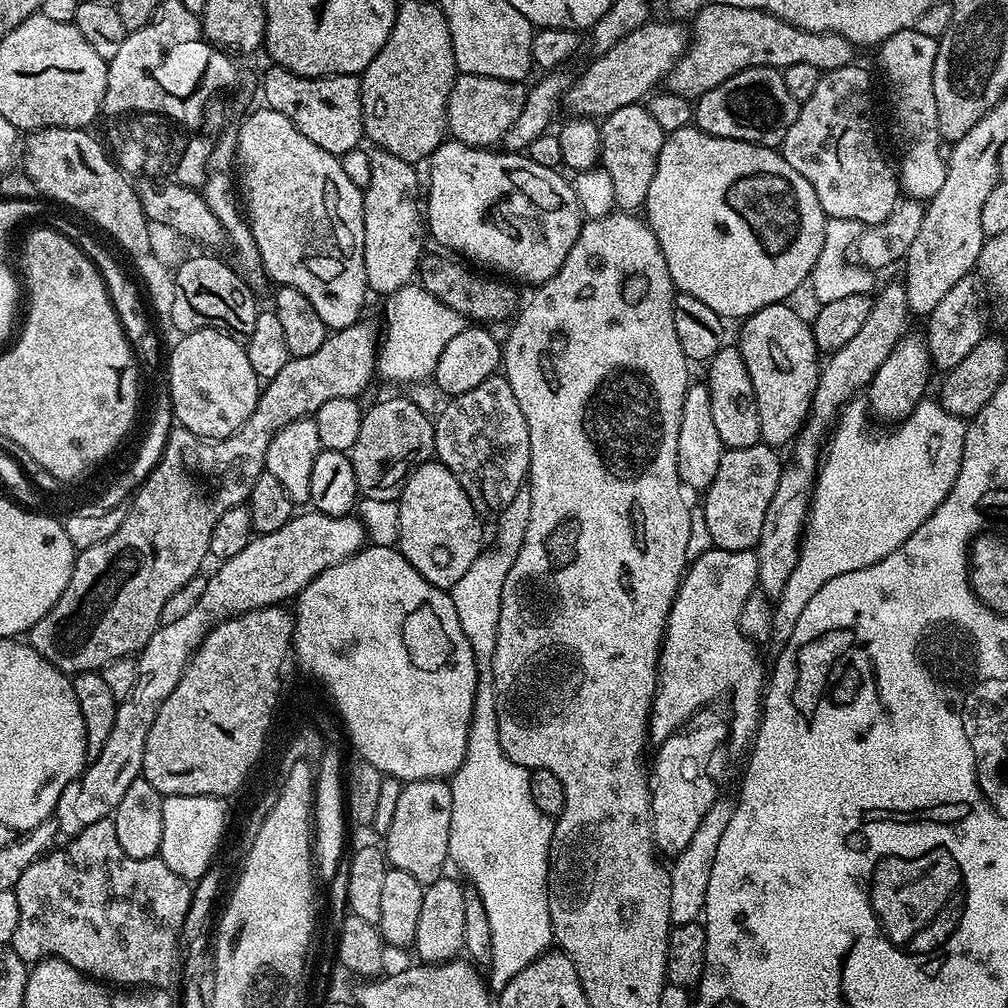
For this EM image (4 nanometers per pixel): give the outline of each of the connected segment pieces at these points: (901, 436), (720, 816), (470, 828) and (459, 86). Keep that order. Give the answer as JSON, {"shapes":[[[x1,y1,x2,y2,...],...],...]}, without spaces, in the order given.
{"shapes":[[[853,398,845,404,834,424,836,441,832,449,827,449,816,474,816,487,812,489,812,502,804,534,800,537,800,553,794,570,790,570,785,588,781,590,772,610,771,634,769,645,773,651,783,648,790,634,794,634,794,622,798,614,806,610,806,602,818,594,820,587,838,574,850,574,850,570,862,570,882,562,886,554,894,554,938,506,950,494,960,473,962,450,964,449,965,421,950,414,940,404,939,399,925,398,906,419,895,425,893,432,872,432,868,425,870,409,863,399]],[[724,796,716,799,702,818,702,822,688,846,673,859,669,869,671,878,670,918,673,925,692,923,701,917,705,904,706,887,709,885,710,866,713,865,714,860,714,850,718,848,718,841,722,838,727,823,730,822,734,808,735,801,733,799,728,800]],[[522,487,518,490,514,502,510,502,510,506,506,506,498,513,495,520,496,552,488,552,488,550,481,551,480,556,474,558,470,570,466,570,466,574,462,574,462,578,458,578,458,582,450,590,450,595,454,602,454,610,458,610,458,622,462,622,462,630,470,642,470,650,474,652,474,658,476,659,476,675,478,679,476,681,474,710,472,711,472,721,470,722,470,730,468,731,466,754,464,755,464,761,459,770,450,778,452,801,450,802,448,859,453,865,456,863,457,866,472,879,471,887,480,896,482,906,486,910,486,922,490,924,490,965,492,964,492,973,487,973,486,984,493,993,498,994,510,982,510,978,522,974,522,970,526,970,526,966,530,966,530,962,534,962,539,956,543,956,545,952,549,951,550,945,553,943,552,919,550,918,550,910,548,909,548,851,550,850,550,842,552,841,552,826,554,820,553,817,542,814,542,810,538,810,538,806,534,806,534,798,530,798,529,769,518,766,518,762,510,762,510,758,506,758,506,754,498,742,496,691,494,690,494,674,492,673,492,655,494,654,494,646,498,642,498,614,502,614,502,586,506,586,506,574,510,574,510,566,514,566,514,562,518,558,518,550,522,550,522,538,526,538,526,525,530,522,530,494,528,493,527,487]],[[460,74,448,95,447,131,451,139,472,148,491,149,504,139,506,130,514,126,514,118,522,114,526,88,523,83,502,78,486,78,478,74]]]}

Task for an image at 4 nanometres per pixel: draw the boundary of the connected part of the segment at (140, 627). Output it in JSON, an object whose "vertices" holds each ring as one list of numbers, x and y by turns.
{"vertices":[[357,322,329,331,328,337,314,350,314,354,291,357,282,371,274,374,272,380,263,385,260,403,246,418,246,422,225,440,206,440,195,436,190,430,173,427,161,460,153,472,136,488,127,505,126,522,98,546,78,553,70,582,58,598,58,602,33,628,26,633,27,643,42,658,46,658,58,671,75,674,77,672,100,672,108,664,121,658,135,657,150,642,156,629,160,627,162,606,170,599,170,594,178,586,186,586,190,578,201,571,204,559,209,559,210,534,214,522,226,514,226,510,241,507,247,501,254,482,265,471,266,450,278,430,295,420,315,417,322,402,330,398,356,398,360,391,371,382,376,371,378,355,378,332,365,322]]}

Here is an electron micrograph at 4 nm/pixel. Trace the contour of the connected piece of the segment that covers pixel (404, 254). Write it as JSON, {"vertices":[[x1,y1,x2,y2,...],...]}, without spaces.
{"vertices":[[373,147,368,157,370,182,362,189,366,282,373,293,381,292,381,297,387,298,417,279,420,261,426,252,426,226,416,202,422,196,422,180,416,177,417,165,394,158,384,148]]}

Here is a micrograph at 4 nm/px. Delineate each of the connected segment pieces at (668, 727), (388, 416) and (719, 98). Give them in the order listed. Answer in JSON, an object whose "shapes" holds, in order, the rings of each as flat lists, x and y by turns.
{"shapes":[[[713,546,708,552,693,559,689,563,684,577,680,579,680,588,676,592,676,597,672,603,672,609,668,615,668,624,664,628,664,642,660,646,660,663,656,669,656,693,652,699,652,712,648,716,648,738,653,745,659,746,664,740,670,738,673,731,682,727,692,715,701,709,712,706,715,700,728,700,732,703,732,716,730,715,730,744,736,748,747,749,752,741,756,739,756,729,760,727,760,717,762,715,762,705,764,703,764,693,766,691,766,664,760,661,760,656,756,653,757,645,749,640,746,634,742,634,740,629,740,611,746,598,750,598,752,592,757,591,758,585,758,562,755,551,739,552,738,550,722,550]],[[396,396,393,400,380,400,365,411,362,430,350,453,354,466,354,482,357,493,363,498,396,500,408,473,418,464,433,459,434,420,423,408,419,408,411,398,404,400]],[[751,68,726,78,722,86,706,90,694,104,694,124,706,134,718,138,761,144,764,148,779,149,786,138,786,130,794,126,801,101,790,94,784,73,778,68]]]}

